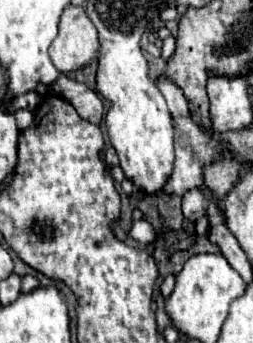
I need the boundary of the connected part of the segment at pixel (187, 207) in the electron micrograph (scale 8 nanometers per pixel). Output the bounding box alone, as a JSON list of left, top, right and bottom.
[182,189,210,221]

